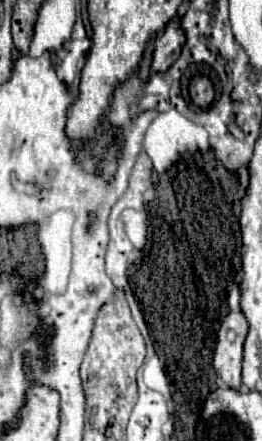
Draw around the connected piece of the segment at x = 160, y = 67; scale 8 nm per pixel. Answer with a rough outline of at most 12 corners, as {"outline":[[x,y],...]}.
{"outline":[[180,21],[156,37],[152,73],[164,73],[180,57],[184,31]]}

